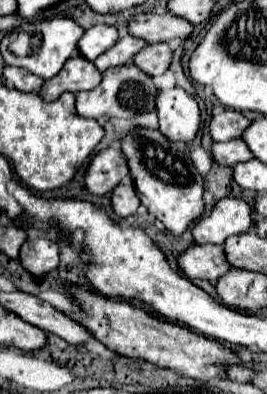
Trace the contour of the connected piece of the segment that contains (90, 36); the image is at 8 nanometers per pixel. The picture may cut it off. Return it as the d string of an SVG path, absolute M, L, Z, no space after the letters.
M99 24L99 26L93 26L93 28L85 30L83 38L79 40L79 52L87 60L95 60L103 52L107 52L117 40L119 40L119 32L117 32L115 26Z

